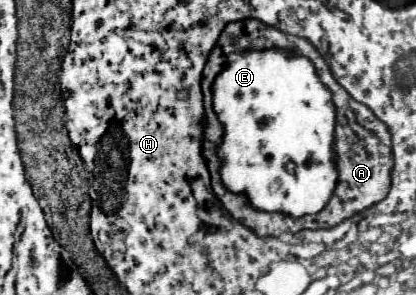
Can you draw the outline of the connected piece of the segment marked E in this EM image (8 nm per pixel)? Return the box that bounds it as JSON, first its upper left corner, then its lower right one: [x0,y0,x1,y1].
[211,49,337,217]

